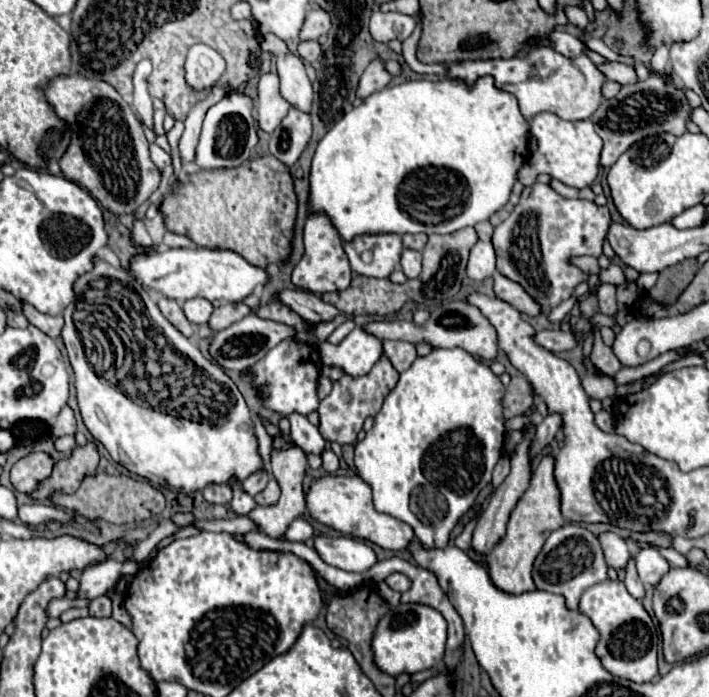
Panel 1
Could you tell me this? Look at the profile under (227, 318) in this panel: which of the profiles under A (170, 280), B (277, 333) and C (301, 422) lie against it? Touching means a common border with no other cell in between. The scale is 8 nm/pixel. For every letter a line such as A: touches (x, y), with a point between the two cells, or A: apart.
A: touches (231, 302)
B: touches (231, 323)
C: apart

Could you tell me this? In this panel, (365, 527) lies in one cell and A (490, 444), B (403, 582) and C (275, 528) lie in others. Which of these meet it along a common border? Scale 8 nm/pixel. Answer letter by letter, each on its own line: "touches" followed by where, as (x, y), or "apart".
A: touches (384, 512)
B: apart
C: touches (305, 503)

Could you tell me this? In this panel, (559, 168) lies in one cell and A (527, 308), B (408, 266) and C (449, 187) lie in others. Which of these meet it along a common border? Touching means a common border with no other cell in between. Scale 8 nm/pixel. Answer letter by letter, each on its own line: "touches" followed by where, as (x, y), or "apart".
A: apart
B: apart
C: touches (520, 167)

